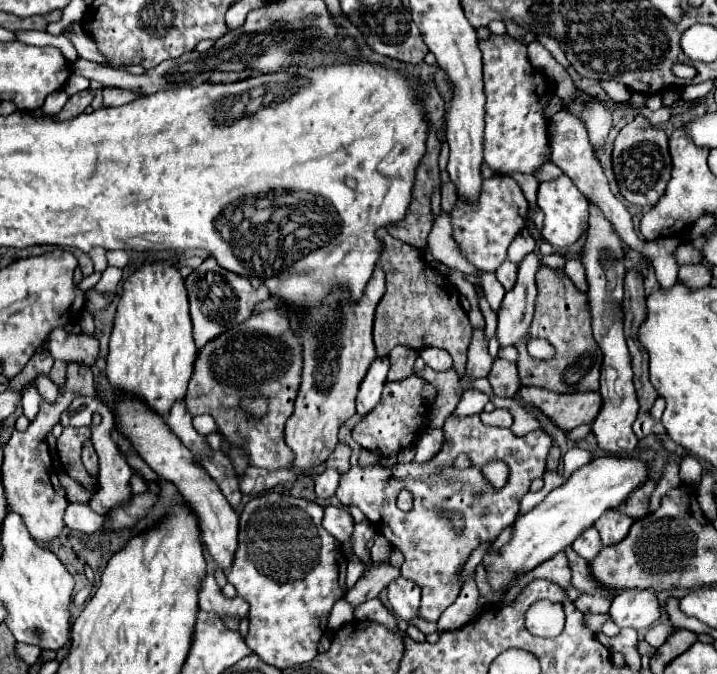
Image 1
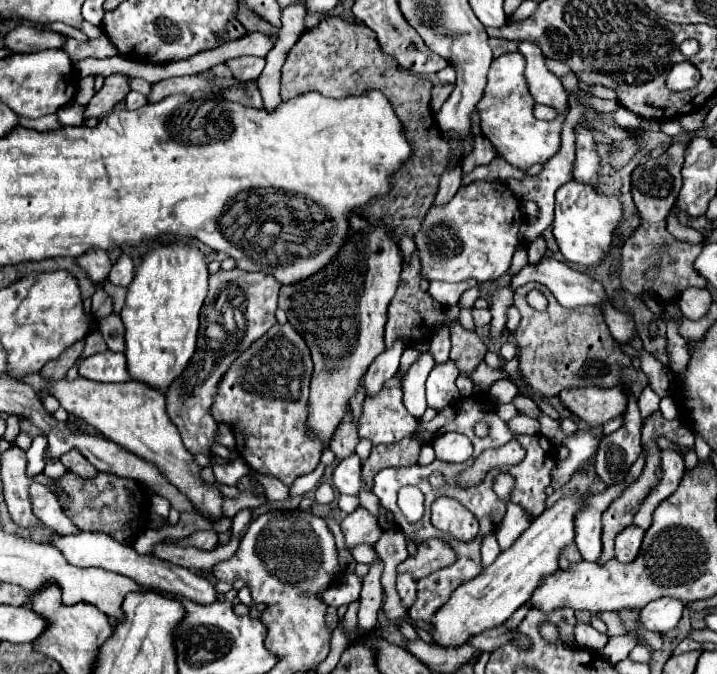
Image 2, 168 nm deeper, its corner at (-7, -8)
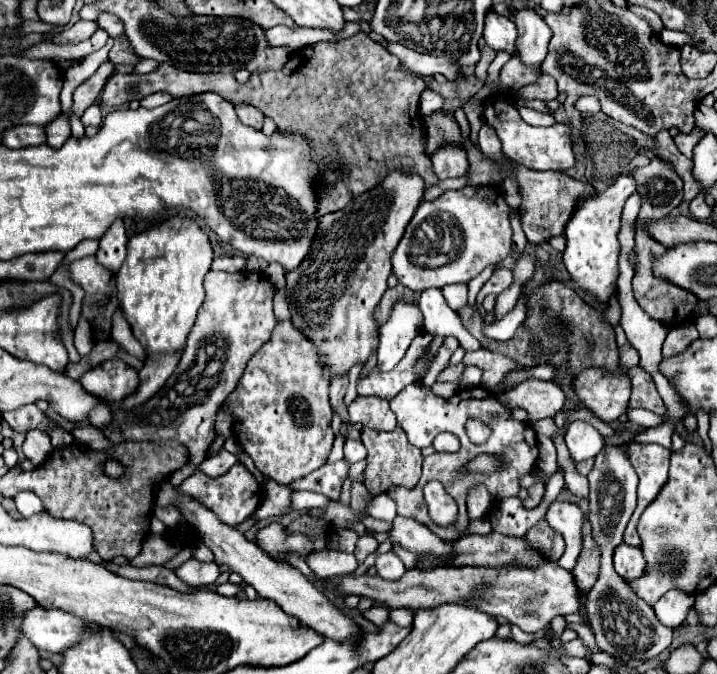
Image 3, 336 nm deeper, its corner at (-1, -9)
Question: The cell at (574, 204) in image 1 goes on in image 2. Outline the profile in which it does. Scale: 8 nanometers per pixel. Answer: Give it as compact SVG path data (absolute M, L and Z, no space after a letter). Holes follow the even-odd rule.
M569 181L557 191L553 235L557 239L559 251L567 261L579 265L599 265L613 243L613 231L623 217L623 205L615 195L603 195L587 183Z

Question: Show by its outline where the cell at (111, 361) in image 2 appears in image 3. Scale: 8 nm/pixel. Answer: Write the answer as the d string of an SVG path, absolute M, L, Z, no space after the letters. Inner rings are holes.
M111 358L85 372L81 376L81 384L87 392L103 400L121 400L135 392L139 380L135 368L127 366L119 358Z

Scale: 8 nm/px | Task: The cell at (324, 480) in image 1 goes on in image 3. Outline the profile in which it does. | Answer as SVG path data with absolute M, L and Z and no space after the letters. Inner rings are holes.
M345 440L345 462L349 466L353 466L355 462L361 462L365 460L367 456L367 450L361 442L355 442L355 440Z

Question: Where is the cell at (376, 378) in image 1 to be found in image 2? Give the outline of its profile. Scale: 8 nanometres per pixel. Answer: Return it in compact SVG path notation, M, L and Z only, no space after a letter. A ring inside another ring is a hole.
M397 339L389 349L385 349L369 367L369 371L365 373L365 387L367 387L367 395L375 395L383 383L387 379L391 379L397 369L399 369L399 359L403 355L403 351L407 349L403 339Z

